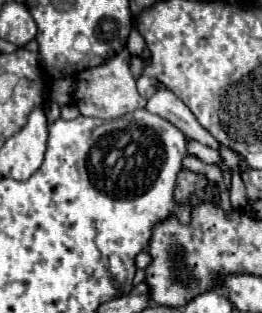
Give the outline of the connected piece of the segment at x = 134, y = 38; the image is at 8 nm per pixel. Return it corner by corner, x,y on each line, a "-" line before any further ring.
133,28
133,32
129,34
129,40
127,40
127,50
129,50
133,56
139,56
139,54
143,52
143,48
145,48
143,36
139,34
137,28

